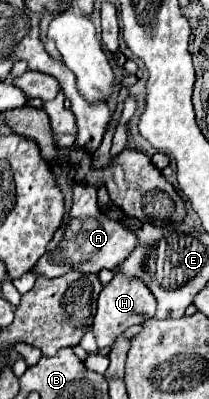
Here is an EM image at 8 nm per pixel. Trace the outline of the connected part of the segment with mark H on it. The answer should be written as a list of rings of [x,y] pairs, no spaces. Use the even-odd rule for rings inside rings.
[[[115,271],[115,277],[107,287],[103,287],[99,301],[97,301],[97,315],[93,321],[93,335],[97,339],[99,349],[111,349],[115,339],[131,325],[141,325],[145,319],[155,317],[157,301],[149,293],[149,289],[143,285],[141,279],[127,279],[119,271]]]

